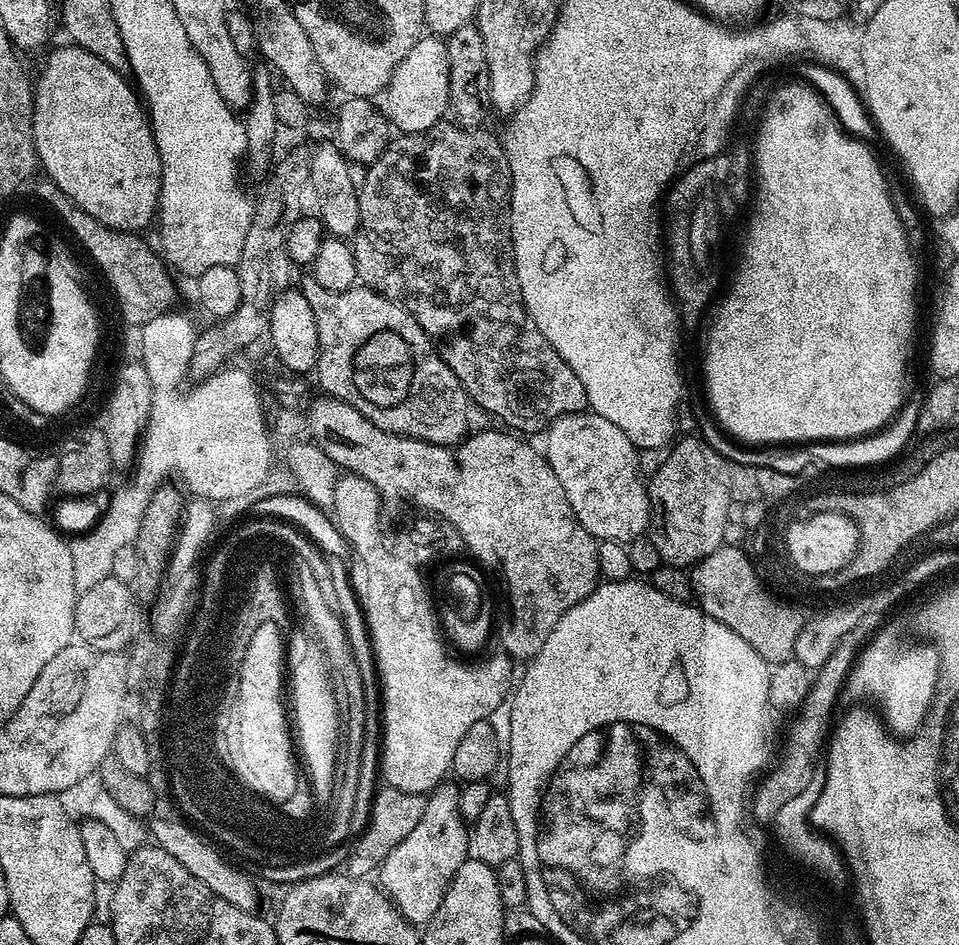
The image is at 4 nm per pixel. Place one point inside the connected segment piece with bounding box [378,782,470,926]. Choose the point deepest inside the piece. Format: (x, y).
(415, 875)

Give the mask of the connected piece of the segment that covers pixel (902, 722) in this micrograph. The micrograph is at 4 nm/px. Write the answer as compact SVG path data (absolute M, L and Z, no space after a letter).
M881 625L859 655L841 689L841 699L851 705L874 703L885 725L893 735L906 738L915 735L924 723L936 695L940 659L937 650L929 643L907 640L896 628Z

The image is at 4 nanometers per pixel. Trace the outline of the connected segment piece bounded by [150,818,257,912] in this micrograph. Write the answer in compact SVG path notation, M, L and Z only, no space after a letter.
M173 818L156 820L150 824L150 836L152 840L156 839L153 840L155 847L166 850L166 854L170 854L170 858L182 862L182 866L186 866L186 870L190 870L190 874L194 874L194 878L198 878L198 882L210 886L210 890L214 890L214 894L226 898L226 902L230 902L230 906L238 906L238 910L247 912L251 912L257 907L255 905L256 892L252 889L251 878L246 873L239 872L234 865L227 864L222 854L224 852L211 839L205 838L199 831L194 830L191 823Z

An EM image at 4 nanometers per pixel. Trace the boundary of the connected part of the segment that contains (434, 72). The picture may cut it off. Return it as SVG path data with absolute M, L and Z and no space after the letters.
M435 34L421 35L410 46L410 54L398 62L386 89L386 116L393 129L401 133L424 132L445 119L450 92L450 70L446 58L446 43Z

